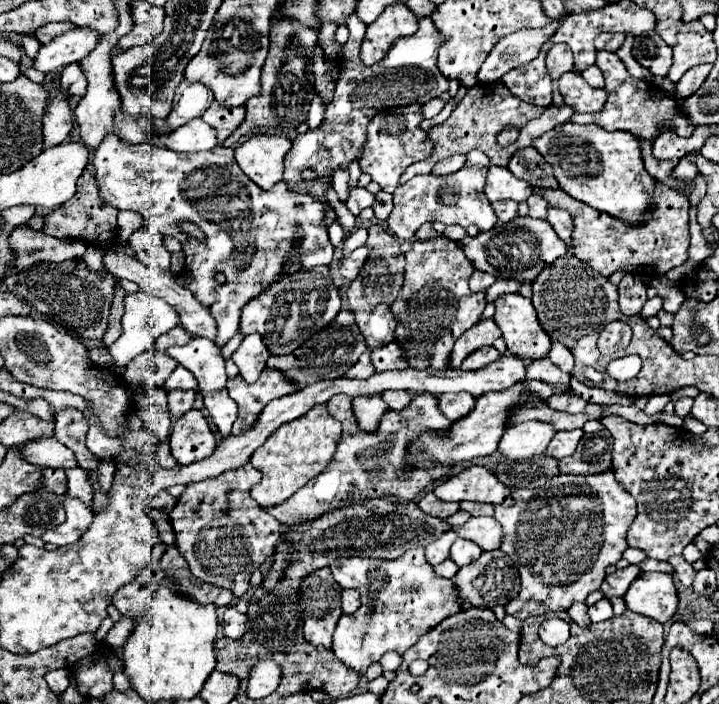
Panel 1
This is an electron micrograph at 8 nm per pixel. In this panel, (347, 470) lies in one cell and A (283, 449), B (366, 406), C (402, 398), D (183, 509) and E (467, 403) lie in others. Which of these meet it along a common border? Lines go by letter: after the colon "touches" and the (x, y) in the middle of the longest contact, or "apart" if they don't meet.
A: touches (326, 465)
B: touches (358, 423)
C: touches (404, 407)
D: touches (274, 518)
E: touches (442, 411)

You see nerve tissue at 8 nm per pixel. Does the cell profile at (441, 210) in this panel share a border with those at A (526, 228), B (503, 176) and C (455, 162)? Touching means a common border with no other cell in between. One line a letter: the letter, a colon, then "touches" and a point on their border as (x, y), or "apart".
A: touches (490, 229)
B: touches (484, 186)
C: touches (450, 173)

